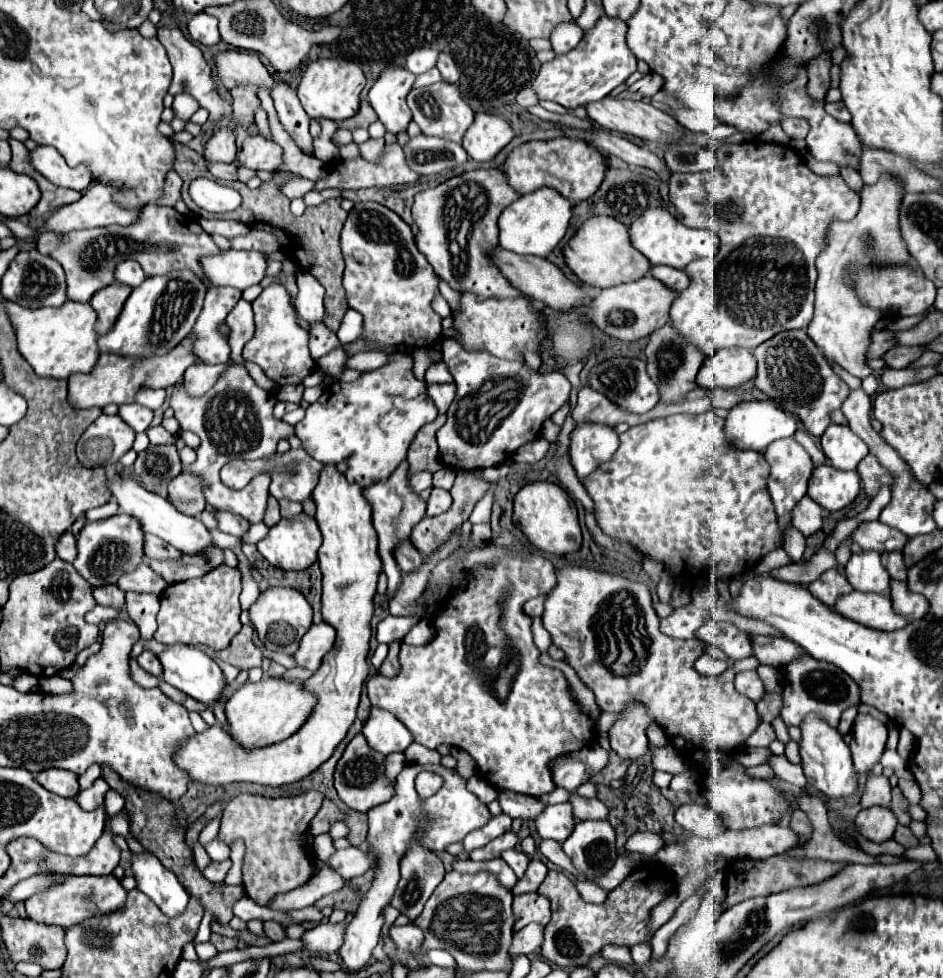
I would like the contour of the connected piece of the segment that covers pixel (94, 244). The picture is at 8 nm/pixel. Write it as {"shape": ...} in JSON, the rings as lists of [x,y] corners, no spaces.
{"shape":[[[148,203],[140,213],[140,219],[128,227],[108,225],[70,233],[44,231],[38,239],[38,251],[56,259],[64,267],[68,281],[68,299],[90,301],[96,291],[108,287],[114,281],[114,269],[124,259],[138,261],[148,277],[164,275],[172,269],[184,267],[190,267],[198,277],[204,277],[198,265],[200,257],[214,255],[220,249],[214,245],[210,235],[204,233],[198,221],[178,213],[174,207],[158,207],[154,203]]]}

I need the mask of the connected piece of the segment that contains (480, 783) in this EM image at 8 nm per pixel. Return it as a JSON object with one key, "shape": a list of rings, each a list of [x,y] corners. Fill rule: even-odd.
{"shape":[[[474,775],[474,777],[468,779],[468,789],[470,789],[474,795],[478,795],[482,803],[490,803],[490,801],[496,799],[496,787],[490,785],[486,779],[482,779],[482,777],[478,777],[478,775]]]}

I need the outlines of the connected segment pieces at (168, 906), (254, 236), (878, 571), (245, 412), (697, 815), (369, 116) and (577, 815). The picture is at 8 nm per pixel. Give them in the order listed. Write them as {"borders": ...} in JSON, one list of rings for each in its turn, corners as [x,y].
{"borders":[[[[152,853],[132,855],[132,869],[138,881],[138,889],[146,893],[166,917],[176,917],[186,911],[190,901],[188,893],[184,891],[176,875],[164,869],[164,865],[158,863]]],[[[250,229],[250,233],[246,237],[234,237],[230,239],[232,249],[246,249],[246,251],[262,251],[262,253],[272,253],[278,249],[276,237],[272,237],[272,233],[260,231],[260,229]]],[[[880,551],[854,553],[844,573],[856,591],[890,595],[890,575],[880,561]]],[[[236,365],[228,367],[228,375],[224,375],[224,379],[220,379],[220,383],[200,399],[192,399],[182,385],[176,387],[170,397],[170,407],[174,409],[174,417],[178,419],[180,427],[196,433],[202,439],[200,447],[196,449],[196,461],[182,471],[202,479],[202,493],[208,505],[242,515],[250,523],[258,523],[264,517],[270,495],[268,473],[256,475],[244,489],[234,491],[220,481],[220,469],[232,459],[268,459],[276,455],[276,445],[280,439],[290,439],[294,435],[292,425],[286,425],[272,415],[276,401],[278,399],[274,393],[260,389],[248,371]]],[[[698,803],[678,805],[674,811],[674,819],[686,831],[690,831],[692,835],[700,835],[700,837],[714,837],[724,831],[722,823],[716,821],[716,813],[710,807],[698,805]]],[[[364,97],[362,103],[360,103],[360,111],[358,111],[358,115],[352,117],[352,119],[344,119],[344,121],[340,121],[340,123],[338,123],[338,129],[350,129],[350,131],[360,129],[360,127],[368,129],[368,125],[374,123],[374,121],[376,121],[376,113],[372,111],[372,107],[368,105],[368,101],[366,101],[366,97]]],[[[572,793],[568,801],[572,805],[574,819],[578,819],[578,821],[582,821],[582,819],[606,819],[606,815],[608,815],[608,809],[598,799],[586,799],[586,797],[580,797],[578,793]]]]}

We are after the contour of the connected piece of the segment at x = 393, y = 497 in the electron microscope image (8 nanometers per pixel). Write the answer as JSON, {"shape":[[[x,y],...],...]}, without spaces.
{"shape":[[[402,461],[386,481],[372,483],[364,493],[368,495],[368,501],[372,503],[372,511],[374,511],[372,521],[374,521],[376,533],[378,533],[378,553],[380,553],[380,559],[382,559],[382,571],[388,577],[386,599],[390,601],[396,595],[396,591],[402,583],[402,571],[398,569],[398,563],[396,563],[396,557],[394,557],[396,545],[410,539],[410,531],[414,529],[416,521],[420,521],[426,515],[426,503],[408,485],[408,463],[406,461]]]}

